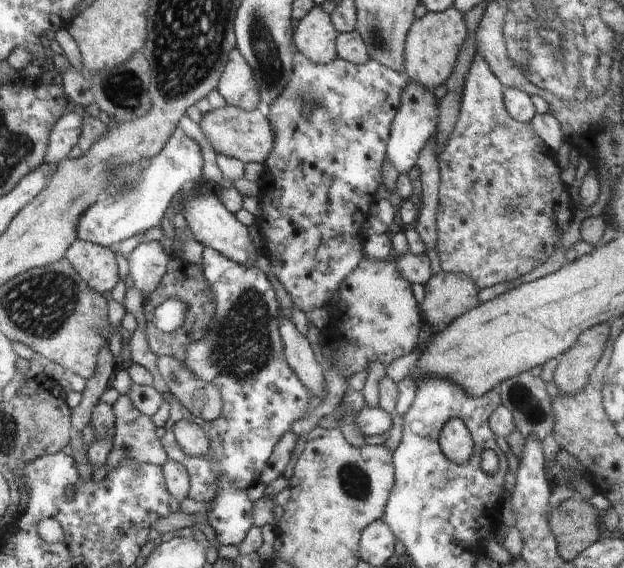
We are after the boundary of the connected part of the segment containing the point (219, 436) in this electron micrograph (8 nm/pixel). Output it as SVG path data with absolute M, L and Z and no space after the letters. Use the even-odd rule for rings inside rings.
M210 247L203 251L202 266L216 310L203 337L186 346L183 364L196 378L212 382L218 388L223 400L222 412L216 420L205 421L192 416L176 397L172 398L161 443L167 458L186 467L190 477L188 496L197 502L210 502L216 496L220 476L238 488L248 489L259 482L274 446L296 420L307 416L313 396L286 360L278 330L280 302L266 273L256 265L238 264ZM182 419L194 422L210 436L212 454L206 459L188 456L176 442L173 428Z

